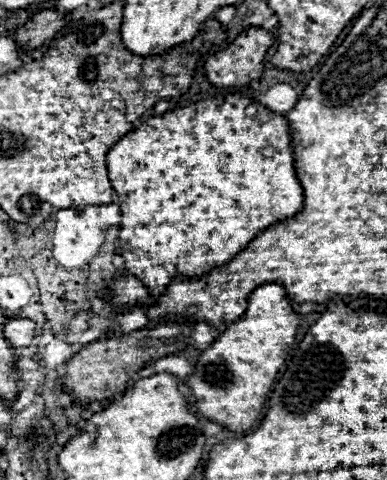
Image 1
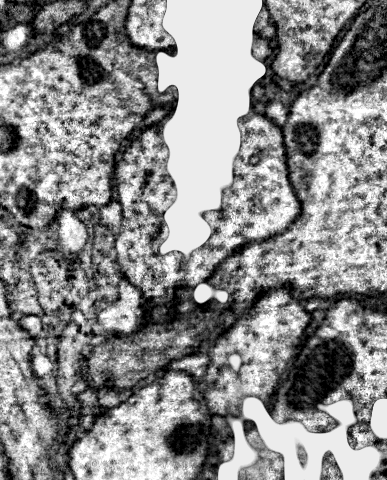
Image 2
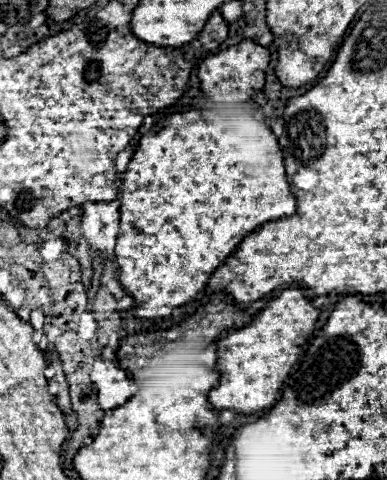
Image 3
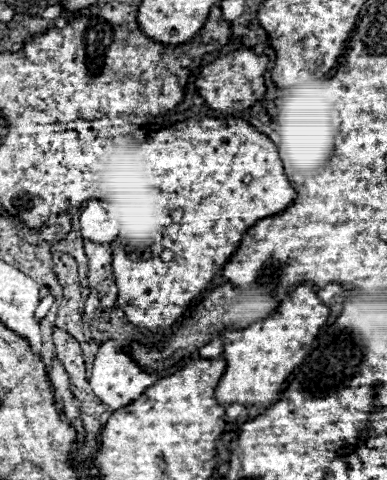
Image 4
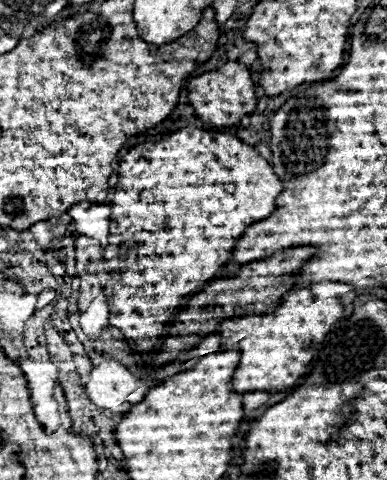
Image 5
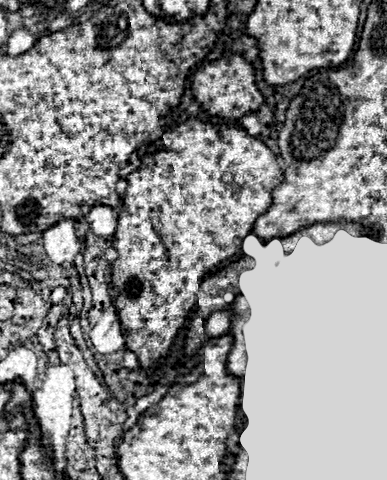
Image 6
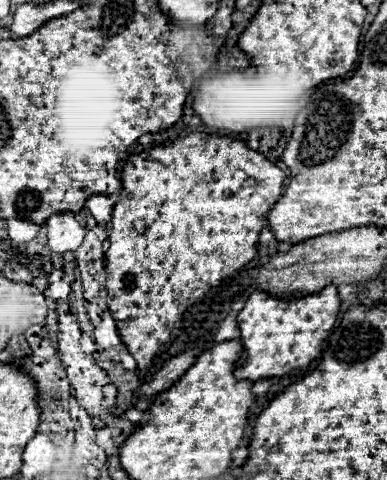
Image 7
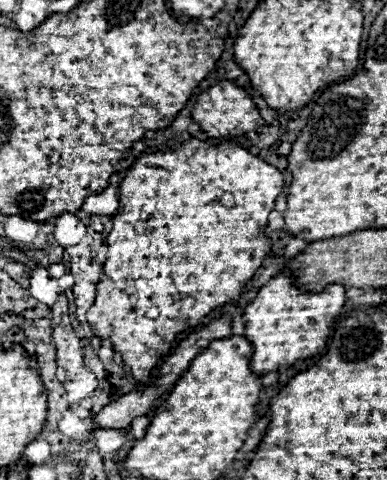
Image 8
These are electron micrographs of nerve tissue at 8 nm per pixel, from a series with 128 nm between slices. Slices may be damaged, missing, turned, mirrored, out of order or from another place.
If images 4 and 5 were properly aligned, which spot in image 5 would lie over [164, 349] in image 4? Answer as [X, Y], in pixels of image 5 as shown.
[155, 353]

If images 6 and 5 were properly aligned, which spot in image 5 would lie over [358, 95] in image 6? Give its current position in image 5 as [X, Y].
[351, 108]

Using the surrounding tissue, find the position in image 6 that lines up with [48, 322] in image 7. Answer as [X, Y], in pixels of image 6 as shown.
[50, 331]

